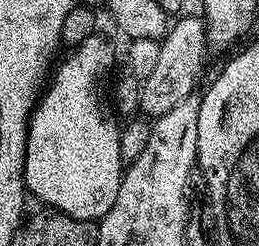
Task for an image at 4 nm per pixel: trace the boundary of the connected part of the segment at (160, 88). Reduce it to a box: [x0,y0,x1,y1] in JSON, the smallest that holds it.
[139,16,210,119]

